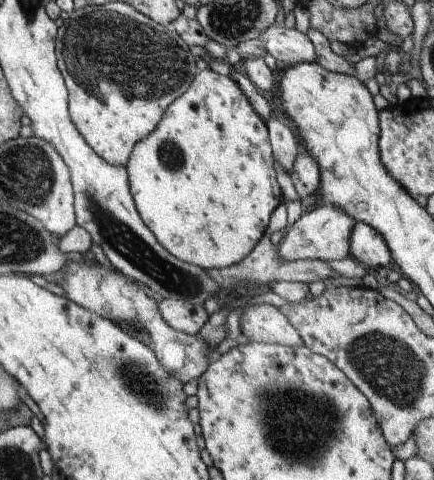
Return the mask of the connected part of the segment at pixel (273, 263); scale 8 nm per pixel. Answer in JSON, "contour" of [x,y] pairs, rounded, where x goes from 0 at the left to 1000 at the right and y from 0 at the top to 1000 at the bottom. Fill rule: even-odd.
{"contour":[[[613,485],[599,504],[581,519],[581,525],[553,548],[521,556],[475,563],[475,573],[512,598],[525,594],[551,594],[558,585],[571,585],[590,594],[622,592],[657,583],[664,588],[694,588],[714,592],[719,585],[758,585],[776,573],[774,565],[760,556],[760,548],[740,542],[696,540],[689,544],[650,544],[641,531],[641,510],[624,504],[624,488]]]}

